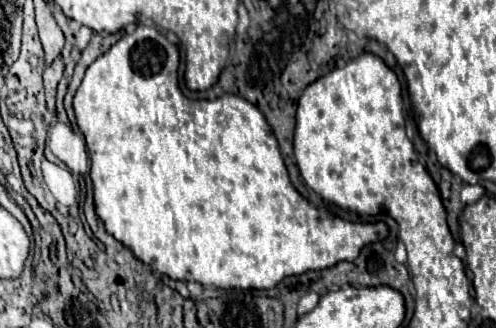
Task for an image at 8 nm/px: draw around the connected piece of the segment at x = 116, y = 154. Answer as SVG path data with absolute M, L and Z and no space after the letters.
M137 26L133 34L125 34L117 44L113 44L103 56L99 56L85 72L85 78L73 98L73 108L77 116L77 126L85 136L87 142L87 154L91 158L91 180L95 186L95 210L99 218L103 220L107 232L115 236L119 242L123 242L131 252L157 270L159 274L167 274L173 280L193 280L203 286L215 286L215 288L241 288L241 290L269 290L277 286L287 276L297 276L307 270L323 270L331 268L341 260L355 260L361 252L361 248L369 242L375 242L379 238L379 232L383 230L383 222L349 222L335 214L331 214L325 208L315 208L309 204L291 184L287 166L281 158L277 138L273 136L271 126L267 124L265 116L255 108L251 102L243 100L235 94L223 94L215 100L203 100L203 106L197 110L195 102L187 100L183 92L179 90L179 48L171 44L157 28L151 26Z

